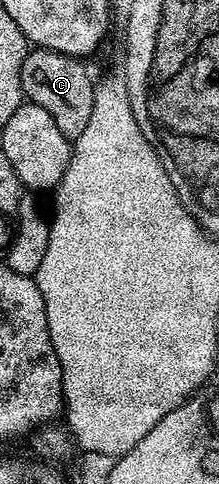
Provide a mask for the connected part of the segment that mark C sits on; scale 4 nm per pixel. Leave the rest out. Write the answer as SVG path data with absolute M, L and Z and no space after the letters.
M39 47L28 52L22 63L22 91L25 98L48 112L58 131L69 139L75 139L86 131L86 123L90 123L90 115L94 112L96 85L84 64L81 58Z

